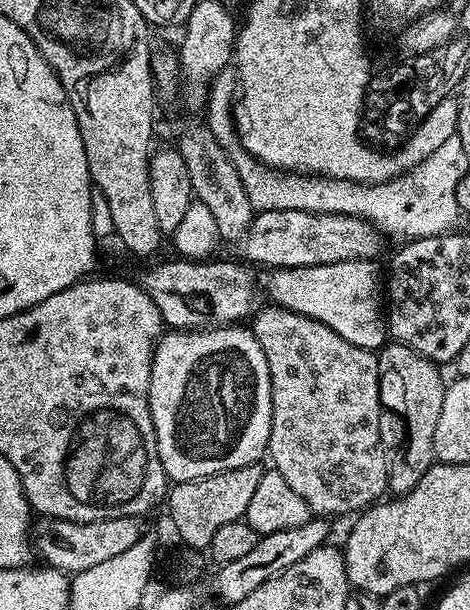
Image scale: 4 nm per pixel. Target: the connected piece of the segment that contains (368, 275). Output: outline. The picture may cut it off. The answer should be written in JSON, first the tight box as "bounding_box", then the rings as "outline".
{"bounding_box":[263,259,389,352],"outline":[[[350,259],[333,265],[276,267],[266,272],[263,287],[274,306],[313,317],[313,321],[329,325],[329,329],[345,337],[345,341],[378,352],[388,342],[389,332],[385,318],[385,291],[377,264],[369,259]]]}

